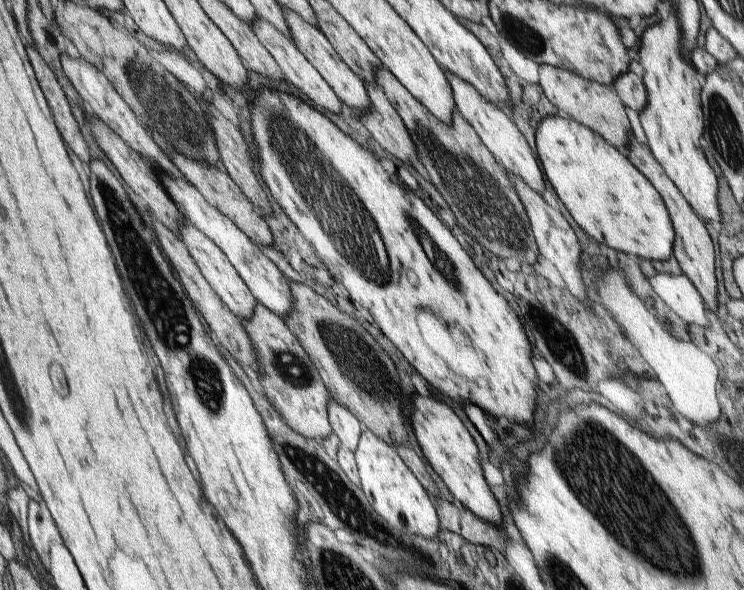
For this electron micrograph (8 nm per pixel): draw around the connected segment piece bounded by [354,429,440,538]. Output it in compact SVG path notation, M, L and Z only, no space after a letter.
M366 429L361 434L360 444L354 452L361 487L368 496L374 510L398 533L406 536L418 535L434 538L438 534L438 514L432 508L425 488L418 482L404 461L372 431Z

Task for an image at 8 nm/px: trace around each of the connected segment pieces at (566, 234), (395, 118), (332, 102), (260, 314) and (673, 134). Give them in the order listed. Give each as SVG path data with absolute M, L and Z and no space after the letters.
M512 173L508 174L508 176L513 184L514 190L516 190L524 205L530 221L530 226L533 226L534 238L537 238L542 256L548 258L548 260L556 266L556 270L560 272L565 285L569 286L570 292L574 294L575 298L591 309L588 303L589 298L586 295L586 288L583 284L583 278L581 276L580 261L582 247L576 236L575 230L566 221L566 218L562 213L560 213L558 209L554 209L552 206L548 205L542 195L536 189L528 186L523 178Z
M376 82L370 83L368 90L371 105L366 112L363 112L362 119L366 130L386 152L390 152L402 162L412 164L428 180L427 170L418 158L413 138L398 110L392 106Z
M257 17L250 25L254 34L258 37L258 40L260 40L264 48L270 52L274 60L278 63L278 66L282 69L284 78L290 80L298 90L302 90L318 108L330 110L330 112L334 112L334 114L340 114L342 106L341 100L336 96L332 88L328 86L328 83L322 78L318 70L314 68L314 65L310 64L309 59L298 50L298 47L294 44L290 36L278 32L266 19L260 17Z
M262 304L256 306L252 317L243 321L262 362L258 375L267 399L294 432L300 432L302 436L315 441L316 438L328 438L333 433L328 416L332 395L305 347L298 342L295 334L290 332L278 315Z
M676 7L664 20L645 28L638 40L636 54L645 70L643 83L648 102L646 108L639 113L639 118L648 139L648 146L696 213L703 220L721 222L717 197L719 182L716 173L706 162L700 146L700 136L704 136L702 130L707 127L704 105L701 102L703 82L690 62L692 52L690 58L686 58L681 19L677 17Z

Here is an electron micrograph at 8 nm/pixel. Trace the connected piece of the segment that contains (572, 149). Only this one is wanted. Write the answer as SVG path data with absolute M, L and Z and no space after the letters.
M560 115L539 122L535 143L546 178L584 232L627 255L668 262L677 238L671 216L658 191L626 156L592 129Z

